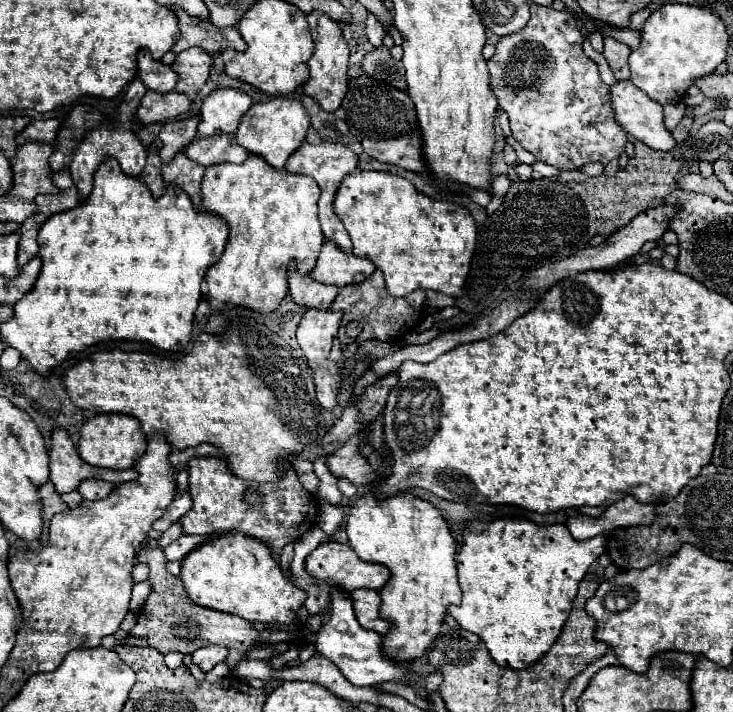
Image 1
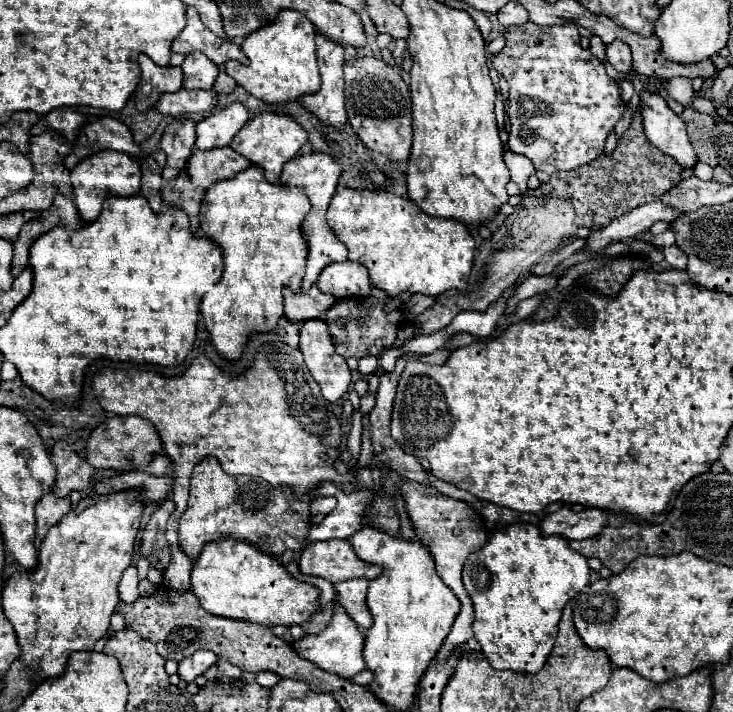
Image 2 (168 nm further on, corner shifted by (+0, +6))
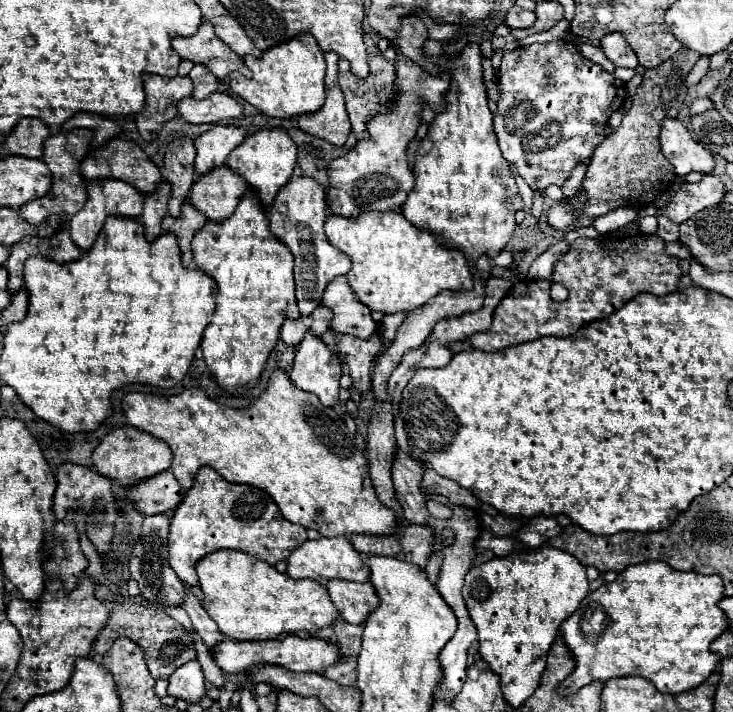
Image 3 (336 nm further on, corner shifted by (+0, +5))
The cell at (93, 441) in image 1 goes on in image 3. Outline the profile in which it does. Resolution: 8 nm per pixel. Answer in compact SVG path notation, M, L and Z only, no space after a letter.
M121 427L121 429L111 431L99 443L99 447L93 451L91 459L93 459L95 469L101 475L105 475L113 481L119 481L121 487L129 489L129 487L133 487L133 485L137 485L137 483L141 483L141 481L157 475L157 473L167 471L171 467L173 453L163 441L151 437L145 431L139 431L139 429L133 429L133 427Z

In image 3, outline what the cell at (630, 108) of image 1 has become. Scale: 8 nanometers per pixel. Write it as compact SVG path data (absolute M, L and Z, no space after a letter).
M677 119L663 121L661 151L671 161L677 175L687 175L691 171L711 173L715 169L713 153L693 141L685 125Z

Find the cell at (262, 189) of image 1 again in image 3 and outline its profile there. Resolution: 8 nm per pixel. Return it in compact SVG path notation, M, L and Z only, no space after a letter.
M247 191L239 201L235 213L227 221L223 221L221 225L207 221L205 227L193 237L193 259L197 263L197 269L213 277L217 283L217 309L213 313L213 323L205 329L201 343L205 363L217 385L227 393L235 391L237 387L255 387L265 369L269 353L279 341L279 329L283 321L299 317L295 303L291 253L269 231L267 213L261 207L257 195L253 191Z

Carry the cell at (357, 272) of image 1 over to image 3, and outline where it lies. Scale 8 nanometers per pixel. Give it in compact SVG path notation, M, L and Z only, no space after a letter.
M345 275L327 285L327 291L323 293L323 305L333 311L333 321L329 327L335 333L367 339L377 331L371 311L363 303L355 301Z

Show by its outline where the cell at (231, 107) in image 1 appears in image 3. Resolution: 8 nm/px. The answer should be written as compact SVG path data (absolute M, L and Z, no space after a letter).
M213 125L207 133L195 139L197 159L195 159L195 173L203 175L215 165L225 165L227 155L245 141L245 129L233 125Z

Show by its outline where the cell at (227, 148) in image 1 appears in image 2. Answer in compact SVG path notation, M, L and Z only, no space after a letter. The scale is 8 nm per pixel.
M231 146L213 148L207 152L193 150L191 158L187 160L187 174L197 186L207 190L215 180L235 176L247 166L249 160L245 156L239 156L239 152L235 152Z

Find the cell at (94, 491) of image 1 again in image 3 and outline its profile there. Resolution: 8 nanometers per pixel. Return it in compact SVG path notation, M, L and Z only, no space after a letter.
M163 471L147 481L143 485L135 485L127 489L127 497L133 501L135 509L139 509L143 515L159 515L173 511L185 497L181 485L173 477L171 471Z

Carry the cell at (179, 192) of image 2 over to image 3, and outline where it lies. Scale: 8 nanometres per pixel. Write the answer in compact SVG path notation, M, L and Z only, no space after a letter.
M189 201L183 203L179 219L173 219L171 215L163 219L163 233L171 233L177 237L177 243L181 249L181 261L183 261L183 267L187 269L195 267L193 253L191 253L191 239L197 233L197 229L201 229L205 223L207 219L203 217L203 213L199 213Z

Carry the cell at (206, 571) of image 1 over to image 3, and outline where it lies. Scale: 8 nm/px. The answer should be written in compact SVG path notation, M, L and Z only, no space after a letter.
M215 551L203 557L197 563L197 575L203 591L203 607L209 617L219 625L219 631L237 641L267 641L275 639L281 633L297 633L297 631L319 631L329 627L337 619L337 609L329 599L327 589L313 579L291 579L285 573L279 573L275 567L259 561L241 551Z

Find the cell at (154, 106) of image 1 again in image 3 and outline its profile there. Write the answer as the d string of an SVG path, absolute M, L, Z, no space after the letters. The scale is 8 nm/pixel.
M215 91L211 97L197 101L187 97L179 101L179 115L189 123L221 123L227 119L243 117L243 105L229 93Z

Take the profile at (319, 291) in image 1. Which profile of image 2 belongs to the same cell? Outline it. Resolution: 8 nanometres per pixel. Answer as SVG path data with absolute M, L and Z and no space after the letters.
M313 286L307 292L301 292L301 288L299 290L283 288L283 296L285 296L285 316L293 322L319 318L335 302L333 296L321 294L317 286Z

